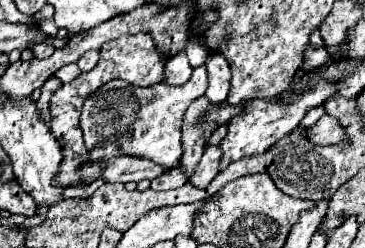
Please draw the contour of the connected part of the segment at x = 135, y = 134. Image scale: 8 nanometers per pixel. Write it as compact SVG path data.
M205 66L193 68L191 78L181 86L169 86L169 84L153 84L147 88L129 86L123 80L109 80L101 90L93 92L81 108L81 120L79 126L83 130L83 140L87 150L93 150L95 146L105 146L119 142L119 148L123 154L137 156L137 158L149 158L151 162L157 162L165 166L165 170L173 168L181 158L181 118L187 106L203 96L207 90L207 70Z

